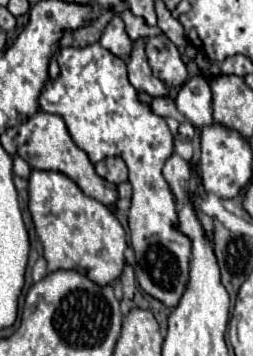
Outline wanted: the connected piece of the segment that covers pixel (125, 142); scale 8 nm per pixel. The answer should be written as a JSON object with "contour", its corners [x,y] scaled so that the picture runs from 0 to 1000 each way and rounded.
{"contour":[[[391,121],[328,138],[241,138],[225,154],[241,211],[186,228],[154,272],[178,317],[233,323],[304,413],[320,413],[360,458],[399,452],[399,430],[462,430],[510,469],[510,514],[526,520],[526,565],[510,587],[518,688],[534,699],[534,772],[549,801],[660,862],[700,862],[747,772],[747,671],[700,654],[700,576],[684,542],[644,503],[644,463],[684,430],[684,379],[644,329],[613,323],[581,289],[549,284],[542,250],[502,222],[494,171]]]}

